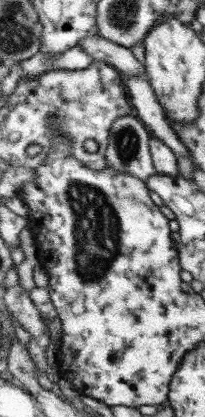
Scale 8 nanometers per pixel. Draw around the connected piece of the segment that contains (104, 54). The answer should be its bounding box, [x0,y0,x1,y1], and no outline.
[79,37,148,76]

